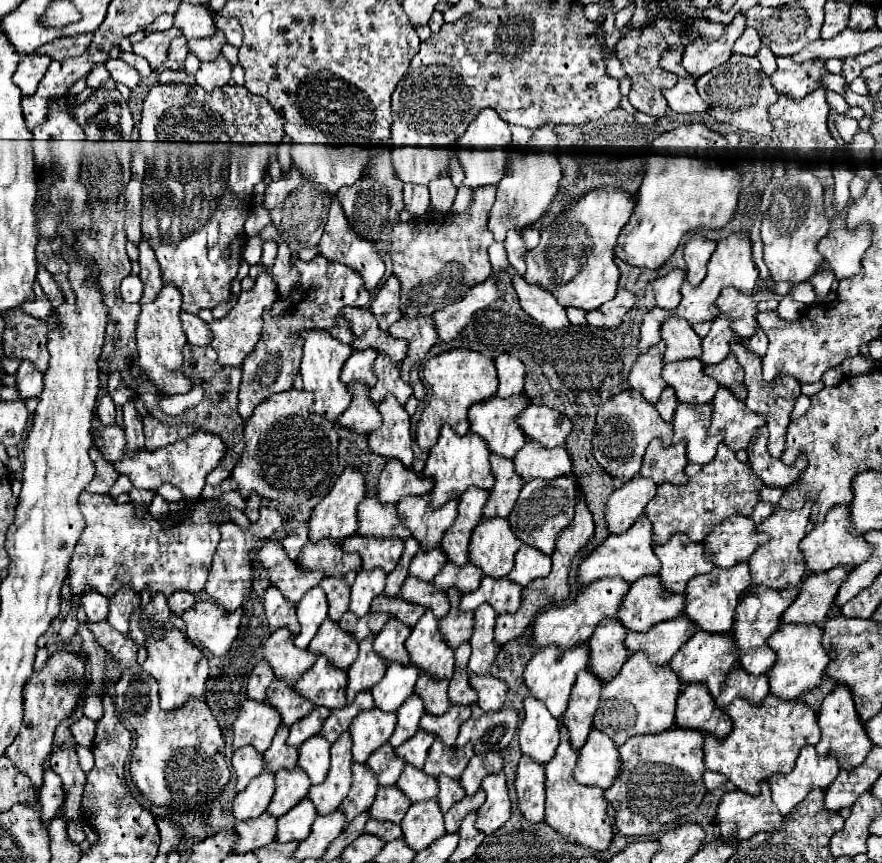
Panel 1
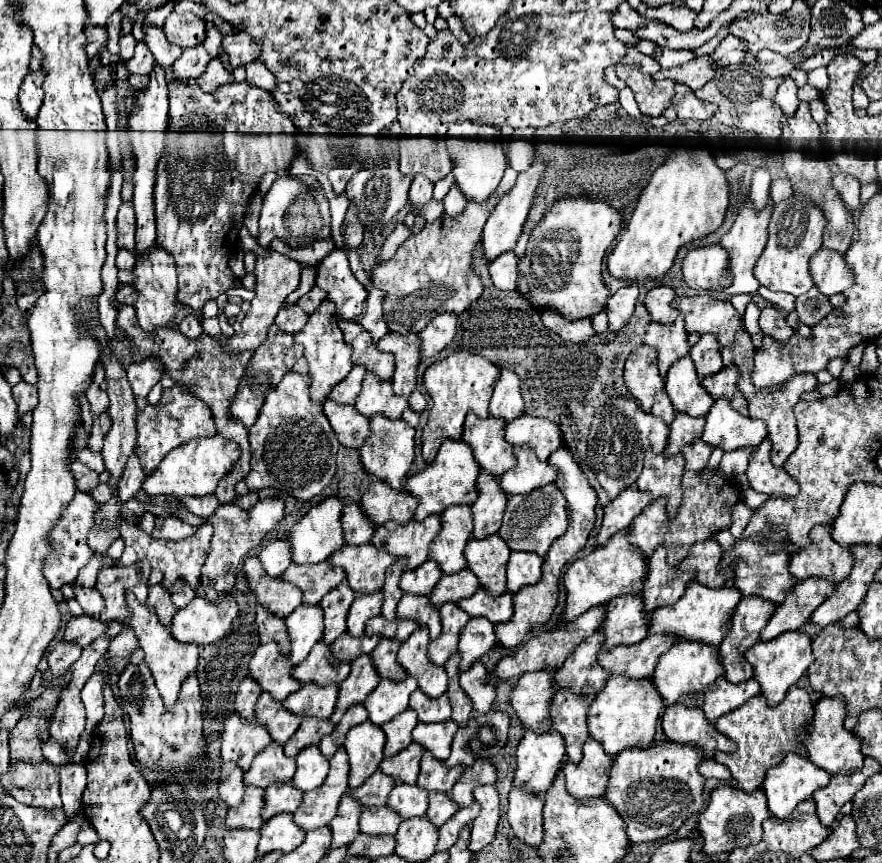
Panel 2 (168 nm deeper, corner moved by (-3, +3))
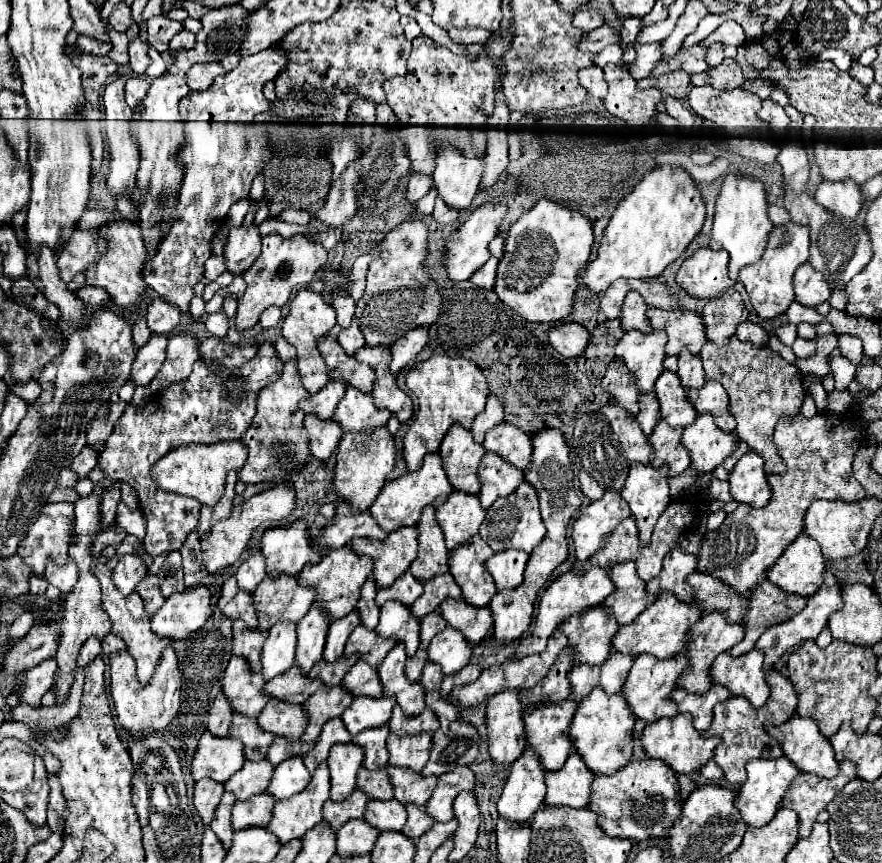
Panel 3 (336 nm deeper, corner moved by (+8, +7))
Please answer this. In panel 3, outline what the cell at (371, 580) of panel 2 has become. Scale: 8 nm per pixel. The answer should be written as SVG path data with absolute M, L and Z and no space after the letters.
M341 547L337 551L329 551L329 555L323 555L319 563L313 565L309 563L309 567L303 567L297 579L301 585L313 585L317 589L315 605L323 607L329 613L329 619L339 619L355 609L357 599L361 595L361 587L371 575L371 571L373 571L373 563L369 563L369 559L361 559L361 555L353 555L351 547Z

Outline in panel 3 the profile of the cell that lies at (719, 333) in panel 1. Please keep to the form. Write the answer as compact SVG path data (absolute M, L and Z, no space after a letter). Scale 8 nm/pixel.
M681 351L677 373L679 373L679 379L685 389L691 389L691 387L699 389L705 383L705 371L703 371L701 357L693 355L689 351Z

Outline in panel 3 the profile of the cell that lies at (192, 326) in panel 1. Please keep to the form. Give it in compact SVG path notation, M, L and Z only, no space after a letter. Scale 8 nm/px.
M153 299L147 307L147 325L153 333L171 333L179 325L181 311L165 299Z

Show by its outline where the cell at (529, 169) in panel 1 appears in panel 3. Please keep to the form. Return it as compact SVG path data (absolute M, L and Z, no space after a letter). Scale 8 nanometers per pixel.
M489 201L485 205L481 205L479 209L475 209L469 219L455 231L449 235L447 239L447 269L449 269L449 279L453 281L463 281L469 279L489 257L489 241L499 233L499 225L503 223L507 215L507 203L501 201Z

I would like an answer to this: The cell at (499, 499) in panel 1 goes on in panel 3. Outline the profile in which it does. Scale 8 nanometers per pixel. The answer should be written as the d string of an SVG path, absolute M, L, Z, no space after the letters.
M453 491L447 503L437 507L437 521L443 529L447 549L455 549L479 533L479 525L485 521L485 509L477 495L461 495L461 491Z

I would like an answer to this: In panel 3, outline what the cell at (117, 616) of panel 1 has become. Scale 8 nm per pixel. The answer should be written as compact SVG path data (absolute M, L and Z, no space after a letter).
M123 555L113 569L113 583L123 591L123 595L131 595L137 587L137 583L147 575L145 563L137 555Z

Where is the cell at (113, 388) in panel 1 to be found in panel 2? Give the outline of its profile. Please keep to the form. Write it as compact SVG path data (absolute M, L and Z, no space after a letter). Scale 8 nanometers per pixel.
M146 357L140 361L132 361L126 367L126 373L128 373L128 381L132 385L134 397L146 397L150 393L150 389L160 381L164 367L156 357L152 357L152 359Z

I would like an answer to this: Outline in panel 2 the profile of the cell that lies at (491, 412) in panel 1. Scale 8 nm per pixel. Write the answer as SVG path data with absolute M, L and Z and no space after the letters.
M468 415L464 421L462 441L470 445L480 469L494 477L502 477L516 463L512 459L512 445L504 443L504 427L492 419Z

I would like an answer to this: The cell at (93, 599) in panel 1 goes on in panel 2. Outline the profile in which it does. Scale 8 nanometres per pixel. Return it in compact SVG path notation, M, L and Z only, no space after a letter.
M74 585L74 599L82 605L84 613L88 615L100 615L100 609L104 609L104 599L96 589Z

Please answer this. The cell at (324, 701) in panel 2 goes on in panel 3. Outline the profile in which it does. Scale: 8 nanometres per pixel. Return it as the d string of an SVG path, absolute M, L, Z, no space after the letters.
M269 699L257 717L257 723L261 729L273 735L299 739L305 731L305 723L309 723L309 713L305 707L289 707L289 703L277 703L277 699Z

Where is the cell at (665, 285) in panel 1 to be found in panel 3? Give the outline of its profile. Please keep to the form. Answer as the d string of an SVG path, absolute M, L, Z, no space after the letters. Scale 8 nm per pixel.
M629 291L623 303L623 313L621 313L621 321L625 329L639 329L643 333L653 331L649 319L645 319L645 311L647 311L647 303L641 297L639 291Z

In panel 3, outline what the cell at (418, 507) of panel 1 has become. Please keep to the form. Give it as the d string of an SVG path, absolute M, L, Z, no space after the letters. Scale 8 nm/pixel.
M417 525L401 527L401 531L389 533L383 541L353 539L351 547L355 553L369 555L373 559L373 577L377 587L389 587L417 557Z

